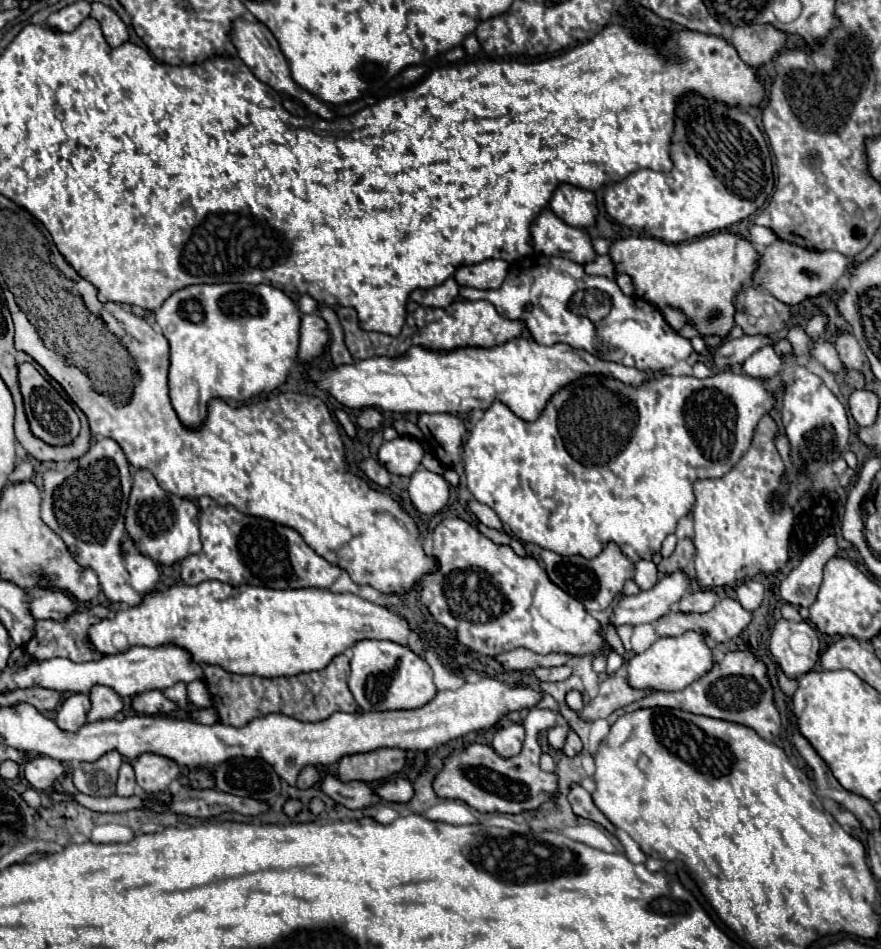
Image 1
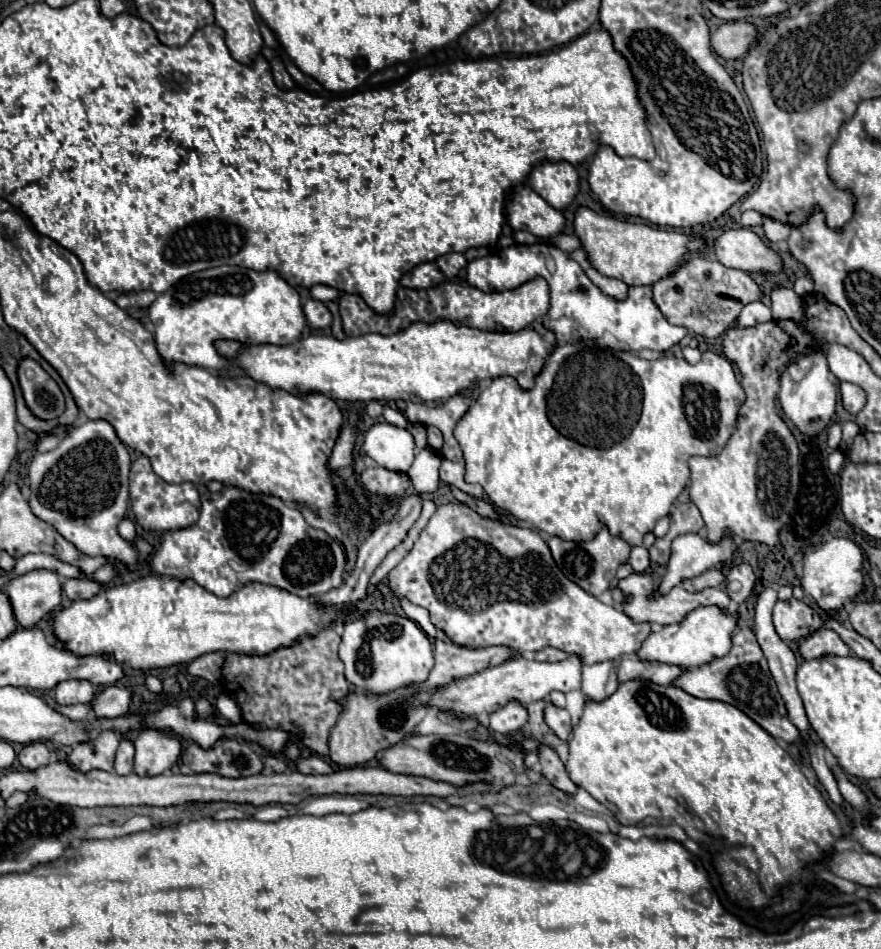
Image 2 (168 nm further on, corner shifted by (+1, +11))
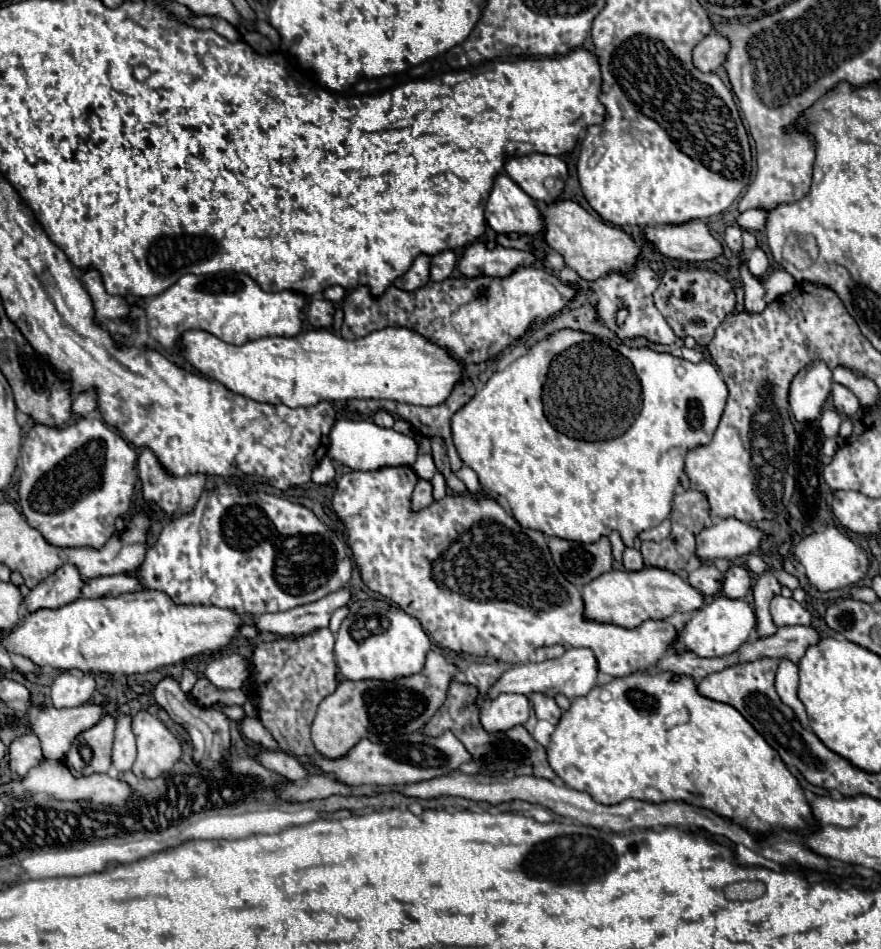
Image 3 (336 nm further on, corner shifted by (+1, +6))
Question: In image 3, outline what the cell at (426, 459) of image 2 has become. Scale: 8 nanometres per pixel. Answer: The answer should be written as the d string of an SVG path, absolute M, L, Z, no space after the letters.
M419 455L415 465L413 465L413 471L417 473L419 479L425 479L429 481L433 475L435 475L435 463L433 463L433 457L431 455Z

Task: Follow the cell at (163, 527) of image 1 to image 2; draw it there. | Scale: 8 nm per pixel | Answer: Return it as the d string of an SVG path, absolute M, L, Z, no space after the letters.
M139 456L133 464L131 464L131 474L129 474L129 482L131 482L131 504L133 504L133 512L137 522L145 528L145 530L157 530L157 532L165 532L165 530L177 530L177 528L187 528L191 524L197 522L199 518L199 492L195 488L195 484L191 482L183 482L183 484L167 484L165 480L161 480L153 468L147 456Z

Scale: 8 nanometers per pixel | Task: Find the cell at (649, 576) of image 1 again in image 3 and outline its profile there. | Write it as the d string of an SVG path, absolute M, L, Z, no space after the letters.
M625 549L623 553L623 565L627 571L641 571L643 569L643 557L637 549Z

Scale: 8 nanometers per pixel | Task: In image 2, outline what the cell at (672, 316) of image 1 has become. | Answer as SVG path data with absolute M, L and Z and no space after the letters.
M701 256L687 258L675 270L675 274L669 274L667 278L661 278L653 284L653 300L663 312L663 316L671 324L683 326L703 338L721 336L727 328L735 324L741 308L759 298L759 286L745 272L727 268L717 260L707 260Z

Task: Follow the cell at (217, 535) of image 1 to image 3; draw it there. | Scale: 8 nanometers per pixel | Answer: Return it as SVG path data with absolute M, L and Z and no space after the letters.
M231 483L203 491L193 513L169 521L157 543L147 549L139 569L125 573L139 579L143 589L159 589L175 603L215 605L235 609L245 615L287 611L297 605L313 603L327 593L345 587L353 573L353 561L341 541L313 511L277 495L239 491Z

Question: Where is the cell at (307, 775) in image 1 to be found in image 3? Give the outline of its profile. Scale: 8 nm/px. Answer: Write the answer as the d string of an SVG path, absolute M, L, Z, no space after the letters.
M245 715L243 721L241 721L241 733L257 743L257 745L263 745L265 749L279 749L279 743L273 739L273 735L263 727L263 723L259 723L257 717L249 717Z

